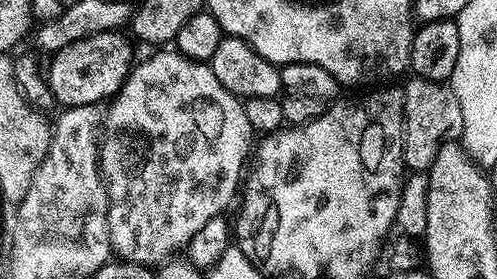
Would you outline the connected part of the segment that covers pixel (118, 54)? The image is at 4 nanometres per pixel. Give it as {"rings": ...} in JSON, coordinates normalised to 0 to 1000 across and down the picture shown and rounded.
{"rings":[[[247,108],[189,118],[181,133],[165,133],[165,147],[133,161],[103,201],[105,229],[93,240],[93,280],[101,333],[123,387],[207,373],[209,355],[223,358],[241,330],[241,312],[258,283],[258,258],[270,237],[268,143],[249,122]]]}

